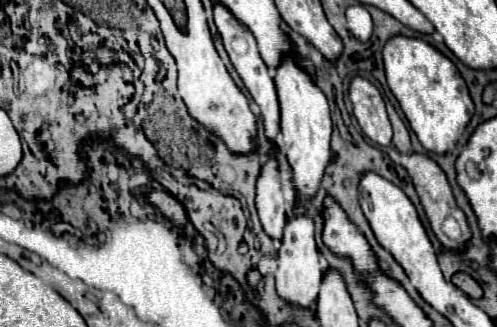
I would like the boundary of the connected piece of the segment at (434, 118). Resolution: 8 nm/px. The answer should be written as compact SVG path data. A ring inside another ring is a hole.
M393 35L383 47L383 65L385 65L387 85L389 85L391 93L397 97L397 101L399 101L411 129L417 133L421 145L433 153L447 153L457 143L461 131L465 129L465 125L469 123L469 119L473 117L473 111L475 111L467 85L465 85L463 77L459 75L455 63L423 39Z

